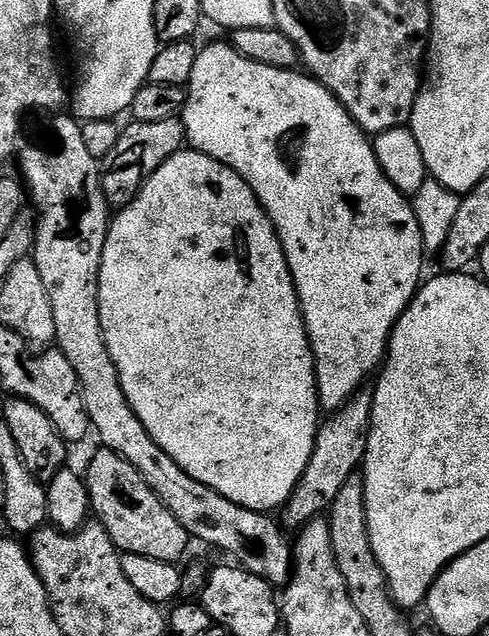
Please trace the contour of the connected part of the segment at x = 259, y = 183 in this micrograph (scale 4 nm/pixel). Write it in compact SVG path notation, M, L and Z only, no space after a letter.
M231 43L208 44L197 51L194 74L190 74L186 85L182 119L187 143L195 151L230 166L230 170L238 173L250 186L250 190L254 190L258 202L266 210L282 242L282 250L286 254L286 266L290 266L302 318L306 322L306 334L310 338L310 346L316 363L316 389L320 407L324 410L340 408L352 398L353 394L365 387L367 380L364 379L372 371L373 375L381 367L394 326L408 308L409 302L415 298L422 283L422 277L425 275L423 272L426 251L422 234L419 232L418 218L415 217L415 210L409 197L401 194L392 185L390 178L382 174L382 166L378 166L378 158L372 149L369 133L362 131L354 122L354 118L350 118L348 111L336 101L330 90L326 90L326 86L322 86L312 79L311 75L300 70L281 70L274 66L262 66L258 62L250 62L250 58L242 58L242 54L238 54L238 50L234 50Z

